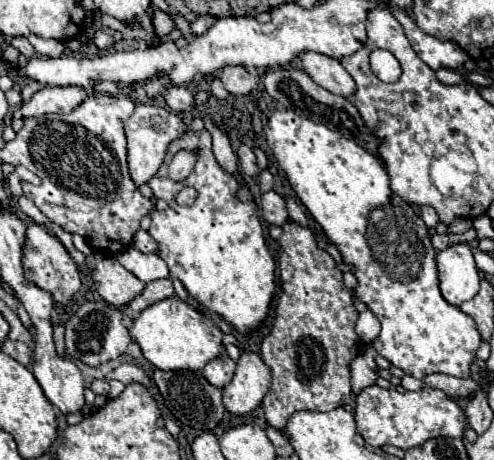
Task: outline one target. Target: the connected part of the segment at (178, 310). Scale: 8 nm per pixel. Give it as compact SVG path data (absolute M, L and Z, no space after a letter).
M172 296L162 302L156 302L140 312L140 316L134 320L130 334L134 342L140 346L144 358L168 372L168 370L202 370L208 360L220 356L222 350L222 332L212 324L210 318L206 318L202 312L198 312L194 306L182 302L180 298Z

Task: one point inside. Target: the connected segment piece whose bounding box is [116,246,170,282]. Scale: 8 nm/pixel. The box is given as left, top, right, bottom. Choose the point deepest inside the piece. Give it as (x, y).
(147, 267)

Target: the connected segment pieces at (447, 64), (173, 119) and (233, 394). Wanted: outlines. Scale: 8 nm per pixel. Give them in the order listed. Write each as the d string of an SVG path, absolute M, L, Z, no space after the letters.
M394 8L394 16L396 18L402 18L402 26L404 26L406 38L410 40L414 52L432 70L440 70L440 68L460 68L464 64L464 60L468 58L466 52L458 44L454 44L454 42L440 42L440 40L424 34L416 26L416 22L404 10Z
M138 104L134 114L124 122L126 138L128 138L128 166L130 166L130 176L136 186L146 184L162 166L166 148L170 146L172 140L186 132L200 132L204 130L204 122L200 118L194 118L190 124L184 124L184 120L166 108L158 108L152 104Z
M244 352L236 362L232 382L222 388L224 408L230 414L244 416L262 404L270 388L270 370L254 352Z

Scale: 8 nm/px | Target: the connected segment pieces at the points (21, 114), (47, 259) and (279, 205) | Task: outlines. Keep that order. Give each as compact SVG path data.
M56 86L56 88L44 88L36 92L28 102L22 104L14 112L16 118L30 118L30 116L44 116L44 114L70 114L82 100L90 96L90 90L74 88L74 86Z
M36 222L28 224L26 244L22 244L22 252L24 252L22 268L26 268L26 280L30 280L30 284L42 288L44 292L50 292L56 304L66 304L82 288L80 272L74 260L68 256L62 242L56 236L52 236L46 228L42 228L40 224Z
M274 190L262 194L260 198L260 208L262 208L262 216L268 224L276 224L282 226L288 220L288 212L286 212L286 204L284 198L280 194L276 194Z

